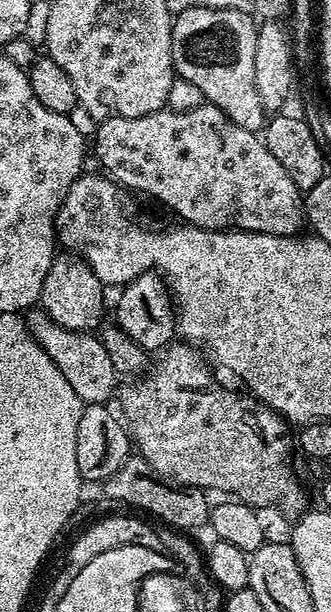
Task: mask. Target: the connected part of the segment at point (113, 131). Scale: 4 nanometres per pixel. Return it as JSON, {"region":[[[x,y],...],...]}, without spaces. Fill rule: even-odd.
{"region":[[[204,105],[192,111],[164,109],[149,113],[145,117],[137,117],[136,119],[133,117],[117,117],[115,115],[112,119],[102,120],[96,126],[93,142],[95,142],[95,155],[99,158],[100,165],[104,167],[102,170],[114,182],[122,185],[124,188],[132,187],[135,191],[144,191],[145,194],[152,195],[155,199],[160,199],[169,210],[176,211],[183,218],[180,220],[184,224],[193,227],[204,227],[206,231],[234,229],[236,231],[265,233],[266,235],[298,235],[304,230],[305,199],[297,189],[297,185],[293,185],[293,180],[289,177],[289,173],[285,173],[285,169],[277,161],[277,157],[273,157],[273,153],[269,153],[269,149],[263,144],[262,138],[256,132],[246,131],[238,127],[236,123],[231,123],[229,117],[225,117],[225,113],[221,109],[210,105]]]}

